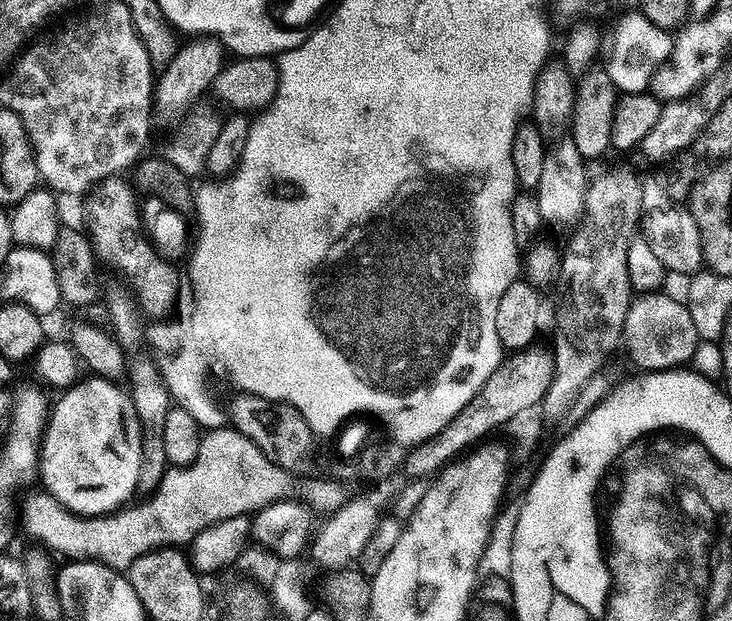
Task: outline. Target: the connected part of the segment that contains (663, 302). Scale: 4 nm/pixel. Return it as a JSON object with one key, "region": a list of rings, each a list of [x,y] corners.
{"region":[[[664,290],[637,295],[628,308],[622,348],[628,351],[629,358],[644,372],[676,370],[687,365],[700,341],[685,301],[667,296]]]}

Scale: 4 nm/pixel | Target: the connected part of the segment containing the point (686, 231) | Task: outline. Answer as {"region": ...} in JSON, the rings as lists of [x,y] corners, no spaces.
{"region":[[[652,182],[644,188],[643,202],[641,204],[641,235],[647,238],[647,242],[657,255],[658,261],[662,262],[664,268],[669,273],[686,274],[692,276],[701,271],[704,261],[704,251],[702,250],[701,235],[698,231],[697,223],[694,222],[691,209],[670,198],[669,190],[665,183]]]}

